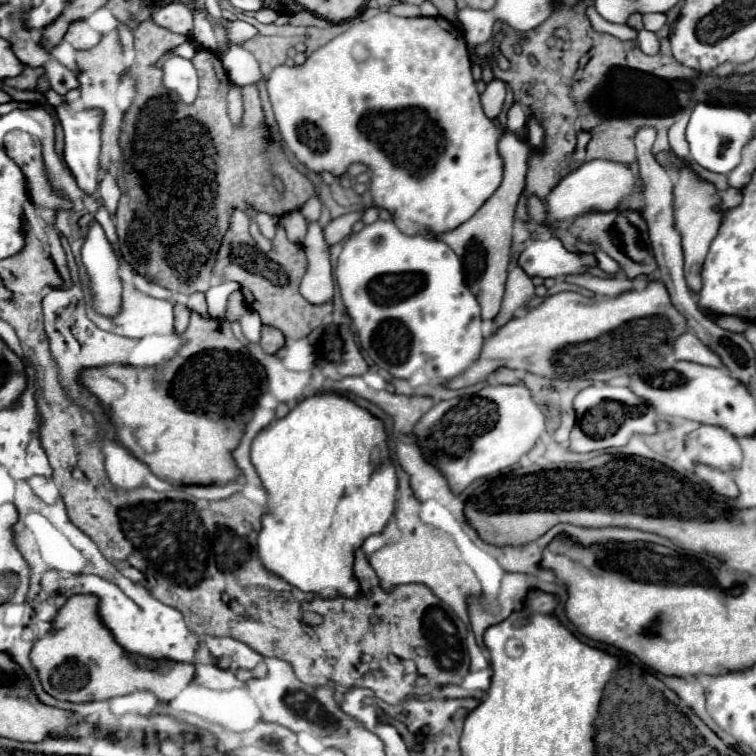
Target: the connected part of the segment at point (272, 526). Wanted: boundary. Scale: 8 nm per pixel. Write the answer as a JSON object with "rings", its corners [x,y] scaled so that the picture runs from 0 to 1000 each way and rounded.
{"rings":[[[446,520],[411,522],[337,578],[332,610],[358,668],[356,679],[348,681],[348,700],[340,713],[348,747],[398,782],[425,784],[435,792],[448,787],[472,790],[475,771],[467,766],[467,731],[488,708],[509,697],[522,673],[525,628],[515,604],[507,557]]]}

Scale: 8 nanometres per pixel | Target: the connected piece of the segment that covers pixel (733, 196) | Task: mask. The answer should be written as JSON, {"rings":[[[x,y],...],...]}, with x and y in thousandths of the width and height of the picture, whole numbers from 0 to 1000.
{"rings":[[[970,247],[959,250],[954,255],[954,261],[956,261],[956,271],[954,271],[956,276],[970,276],[970,274],[975,274],[980,269],[980,253],[978,250],[970,250]]]}

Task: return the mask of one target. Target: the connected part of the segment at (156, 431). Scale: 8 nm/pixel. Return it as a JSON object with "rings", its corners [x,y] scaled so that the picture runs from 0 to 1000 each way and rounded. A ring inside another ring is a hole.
{"rings":[[[255,414],[247,438],[239,443],[239,462],[234,472],[226,475],[224,480],[213,485],[189,485],[189,488],[173,483],[112,488],[107,504],[112,512],[118,512],[123,522],[134,528],[139,544],[144,544],[155,565],[157,586],[165,589],[181,607],[194,612],[197,620],[210,634],[224,636],[229,642],[284,642],[284,639],[300,642],[303,636],[311,636],[319,628],[319,620],[308,607],[308,597],[319,586],[319,573],[324,573],[324,560],[335,549],[340,522],[345,517],[348,485],[308,446],[303,425],[269,422],[261,414]]]}

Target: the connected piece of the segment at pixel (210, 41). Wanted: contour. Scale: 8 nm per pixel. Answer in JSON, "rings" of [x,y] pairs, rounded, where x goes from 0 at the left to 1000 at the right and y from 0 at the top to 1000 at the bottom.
{"rings":[[[258,15],[258,25],[261,25],[261,44],[255,44],[255,49],[266,57],[269,65],[287,67],[287,62],[290,62],[290,52],[287,52],[287,46],[284,46],[279,30],[271,25],[271,17]]]}

